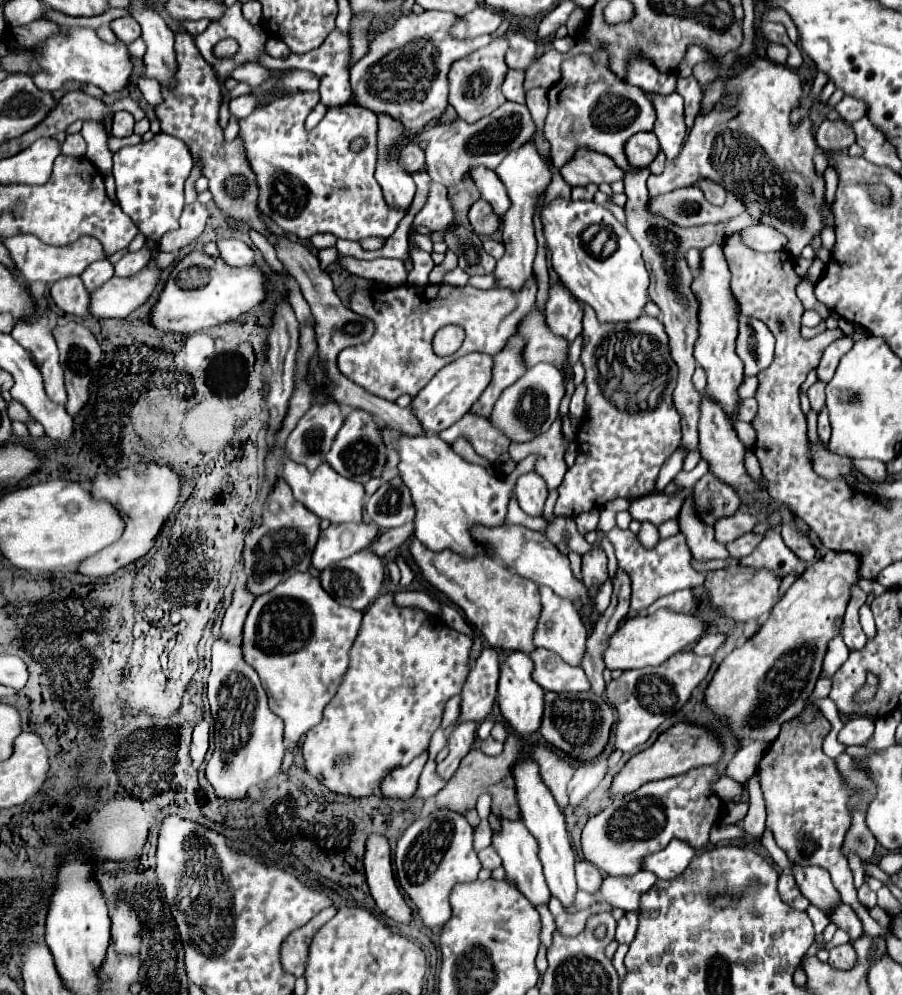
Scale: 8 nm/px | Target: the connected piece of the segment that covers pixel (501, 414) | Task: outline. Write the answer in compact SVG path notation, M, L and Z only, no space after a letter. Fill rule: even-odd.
M536 364L526 370L526 374L508 386L496 400L490 422L498 428L510 442L528 442L538 434L544 434L558 416L558 406L564 396L564 378L552 364Z

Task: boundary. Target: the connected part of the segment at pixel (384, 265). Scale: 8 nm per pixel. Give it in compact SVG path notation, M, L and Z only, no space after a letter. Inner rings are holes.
M338 258L338 262L360 278L384 282L388 286L404 284L406 276L408 276L408 272L404 268L404 262L400 262L400 260L376 258L376 260L364 262L364 260L356 260L356 258Z

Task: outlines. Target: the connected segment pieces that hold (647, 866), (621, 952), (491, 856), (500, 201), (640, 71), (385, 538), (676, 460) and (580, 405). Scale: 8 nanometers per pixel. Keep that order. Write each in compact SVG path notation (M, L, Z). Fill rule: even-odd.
M672 840L664 850L644 858L644 870L654 872L662 880L670 880L682 874L694 856L696 850L688 842Z
M620 944L618 950L616 950L616 954L612 956L612 964L614 964L614 968L616 968L616 972L618 972L620 978L626 976L626 968L624 968L624 956L626 956L626 952L628 952L628 946Z
M488 846L488 848L480 850L480 852L478 852L478 858L480 858L480 862L482 862L482 866L484 866L484 868L494 870L494 868L498 868L498 866L500 866L500 856L496 856L496 850L494 850L492 846Z
M474 168L470 172L470 176L476 182L476 186L480 188L482 198L492 204L494 212L500 218L504 218L504 212L510 208L510 200L508 200L508 194L506 194L504 184L496 176L496 172L494 170L488 170L488 168Z
M636 62L628 66L628 82L640 86L642 90L646 90L648 94L660 94L660 96L668 96L676 92L676 76L672 74L660 74L656 72L656 68L650 62Z
M404 524L404 528L390 528L386 532L382 532L372 544L370 550L378 556L384 556L386 552L402 546L406 540L412 538L412 524Z
M678 448L678 450L666 460L666 464L664 464L662 470L660 470L660 476L658 476L658 482L656 482L656 490L664 490L664 488L668 486L668 482L682 470L684 458L686 458L684 448Z
M584 382L580 386L576 386L574 394L572 394L572 402L570 402L570 416L584 416L584 396L586 396L586 386Z

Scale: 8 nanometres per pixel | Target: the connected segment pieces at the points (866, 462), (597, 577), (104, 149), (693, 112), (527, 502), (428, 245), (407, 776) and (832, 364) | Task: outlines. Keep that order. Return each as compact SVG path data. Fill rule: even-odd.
M852 458L852 464L872 480L884 480L886 478L884 462L870 460L870 458Z
M592 548L582 554L582 580L592 596L596 596L602 582L608 580L608 558L602 548Z
M94 120L86 121L81 130L86 144L88 144L88 152L86 158L104 174L106 170L112 168L112 152L108 148L108 130L104 126L104 122L94 122Z
M694 76L678 78L678 94L684 98L684 110L686 110L686 126L692 128L694 118L699 112L703 92L698 80Z
M534 470L528 472L528 474L518 476L514 492L516 492L520 508L526 514L530 514L530 516L542 516L544 500L548 496L548 488L546 488L542 476L538 476Z
M416 233L414 236L411 235L409 237L409 251L411 251L412 247L413 247L413 242L414 244L419 247L420 249L428 252L428 253L432 253L433 251L433 242L430 239L430 237L426 236L426 235L422 235L420 233Z
M422 752L422 754L420 754L418 758L414 758L406 768L402 766L402 768L392 770L392 772L384 778L384 782L382 782L382 786L380 786L382 796L402 798L402 800L414 796L414 792L416 792L416 788L418 788L418 778L420 778L420 772L422 772L426 760L428 760L428 752Z
M842 336L840 340L834 340L834 342L824 350L824 356L822 356L820 364L818 364L818 378L824 380L824 382L832 380L834 370L836 370L840 358L842 358L852 346L854 346L854 340L852 340L850 336Z

